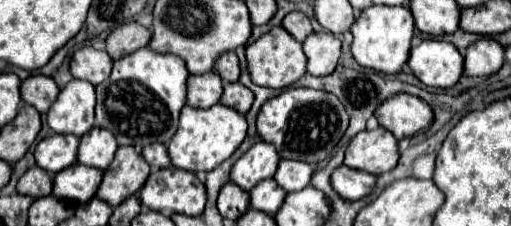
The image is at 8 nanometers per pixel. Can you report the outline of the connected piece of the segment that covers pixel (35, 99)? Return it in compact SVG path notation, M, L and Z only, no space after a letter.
M32 75L26 81L22 81L22 99L36 107L40 113L48 113L50 105L56 101L60 89L52 77L46 75Z

